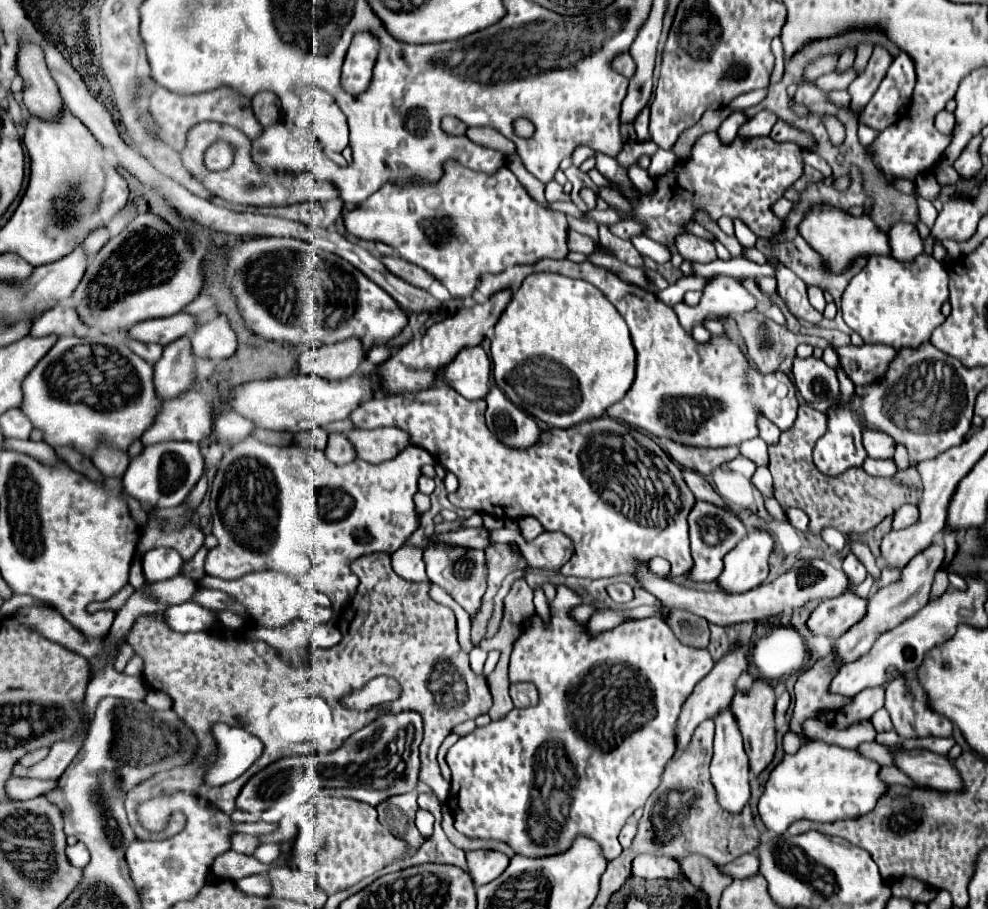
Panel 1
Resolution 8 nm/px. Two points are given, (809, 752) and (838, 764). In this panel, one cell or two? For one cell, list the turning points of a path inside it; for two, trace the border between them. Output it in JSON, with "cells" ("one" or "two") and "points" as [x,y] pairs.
{"cells":"one","points":[[810,752]]}

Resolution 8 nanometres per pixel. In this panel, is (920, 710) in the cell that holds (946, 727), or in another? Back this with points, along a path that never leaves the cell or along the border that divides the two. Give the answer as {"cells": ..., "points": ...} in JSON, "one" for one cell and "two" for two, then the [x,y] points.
{"cells":"one","points":[[941,731],[925,717]]}

